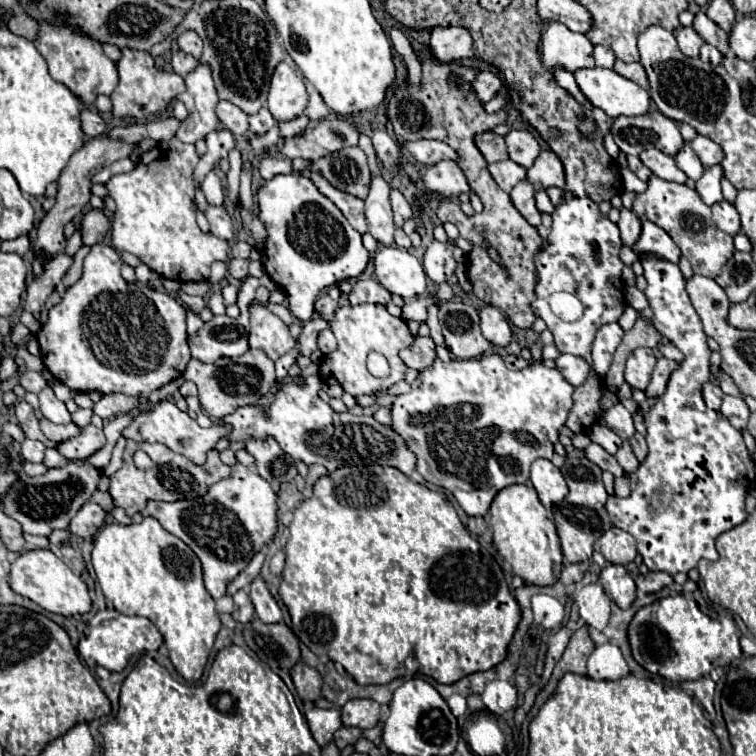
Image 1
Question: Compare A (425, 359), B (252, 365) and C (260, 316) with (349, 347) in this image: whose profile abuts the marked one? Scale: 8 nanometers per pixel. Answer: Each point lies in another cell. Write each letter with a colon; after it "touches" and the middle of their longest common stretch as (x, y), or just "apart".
A: touches (401, 349)
B: apart
C: apart

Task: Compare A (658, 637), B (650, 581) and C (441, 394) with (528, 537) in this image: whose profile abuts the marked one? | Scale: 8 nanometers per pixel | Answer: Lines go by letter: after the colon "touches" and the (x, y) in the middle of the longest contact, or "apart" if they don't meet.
A: apart
B: apart
C: touches (498, 492)

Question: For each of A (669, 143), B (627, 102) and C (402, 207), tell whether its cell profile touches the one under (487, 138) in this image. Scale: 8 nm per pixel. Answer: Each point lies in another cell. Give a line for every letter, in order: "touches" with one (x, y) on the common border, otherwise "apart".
A: apart
B: apart
C: apart

